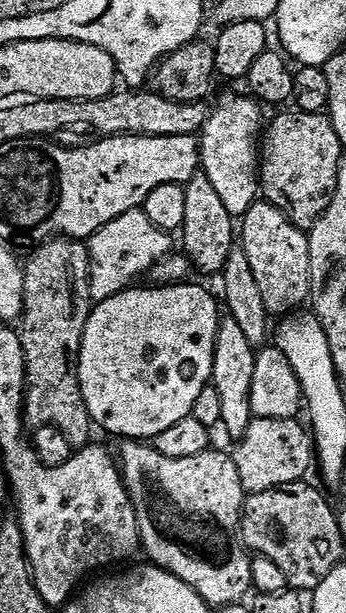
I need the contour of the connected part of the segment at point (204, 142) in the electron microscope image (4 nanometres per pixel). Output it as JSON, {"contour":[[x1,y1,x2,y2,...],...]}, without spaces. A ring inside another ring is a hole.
{"contour":[[242,95,223,96,217,103,217,111,215,107,205,122,204,131,199,135,200,170,211,181,215,193,219,193,219,201,223,201,227,213,234,217,243,217,259,199,259,144,263,138,263,119,261,123,263,107,256,99]]}

